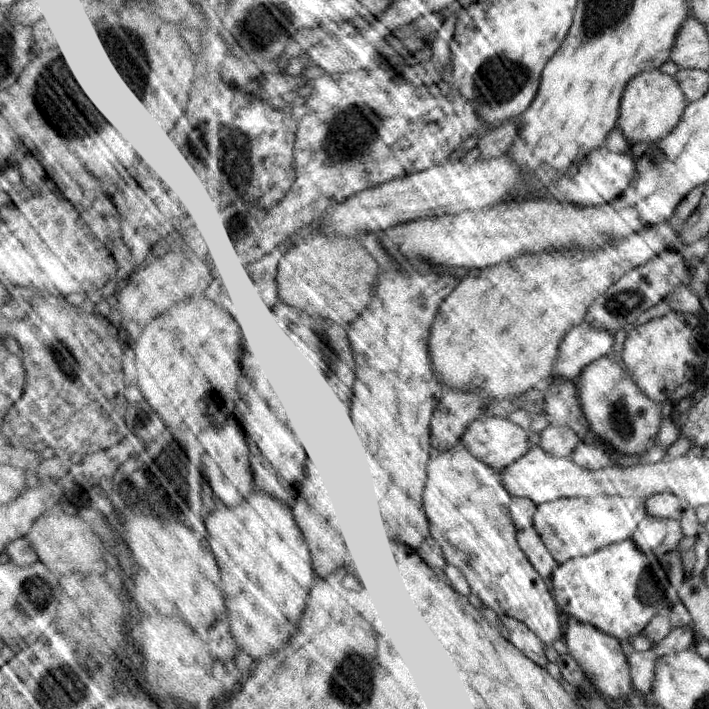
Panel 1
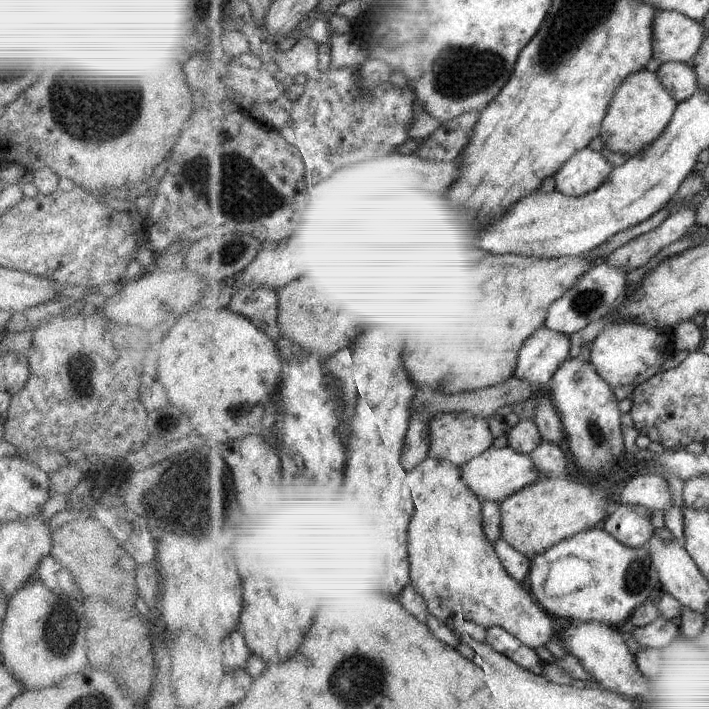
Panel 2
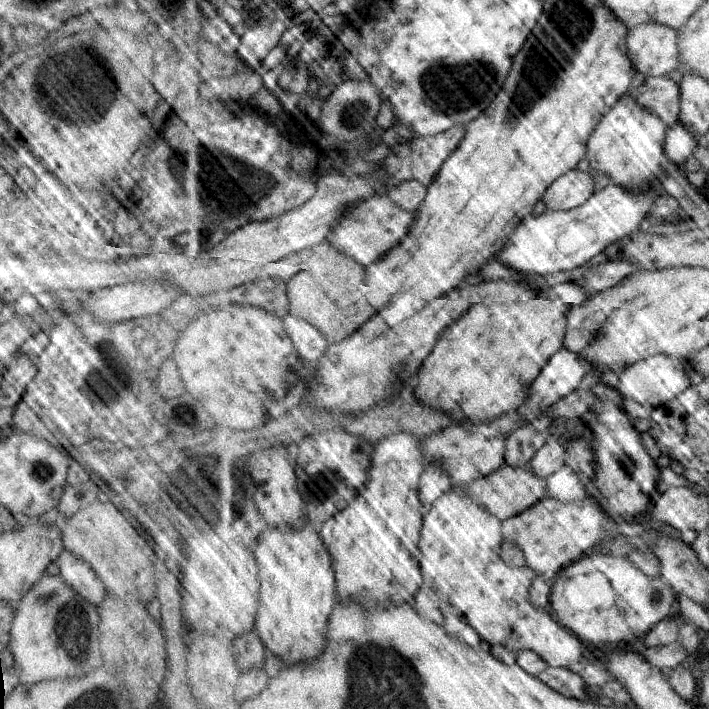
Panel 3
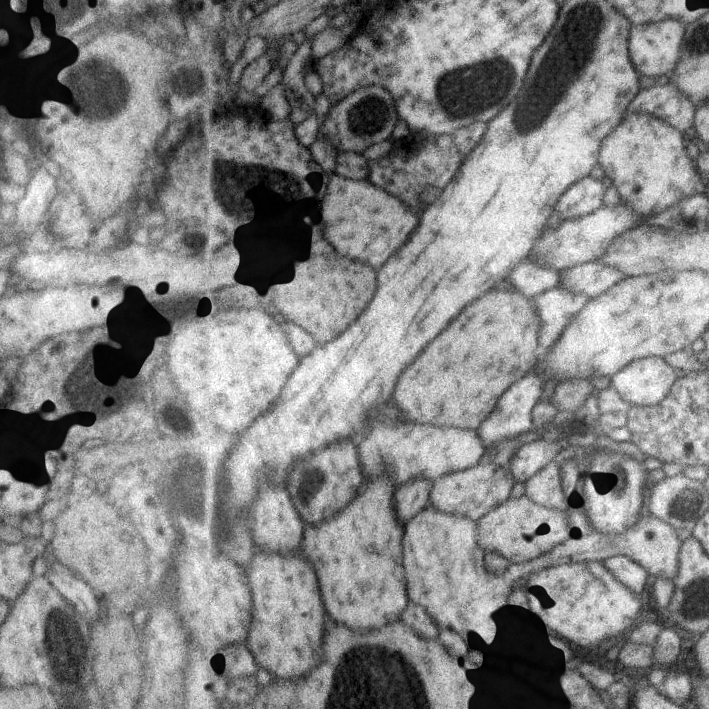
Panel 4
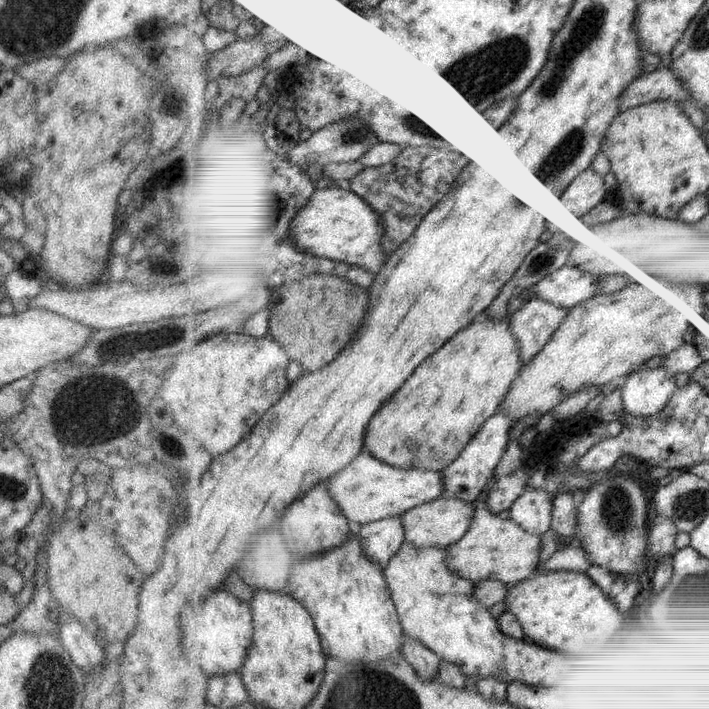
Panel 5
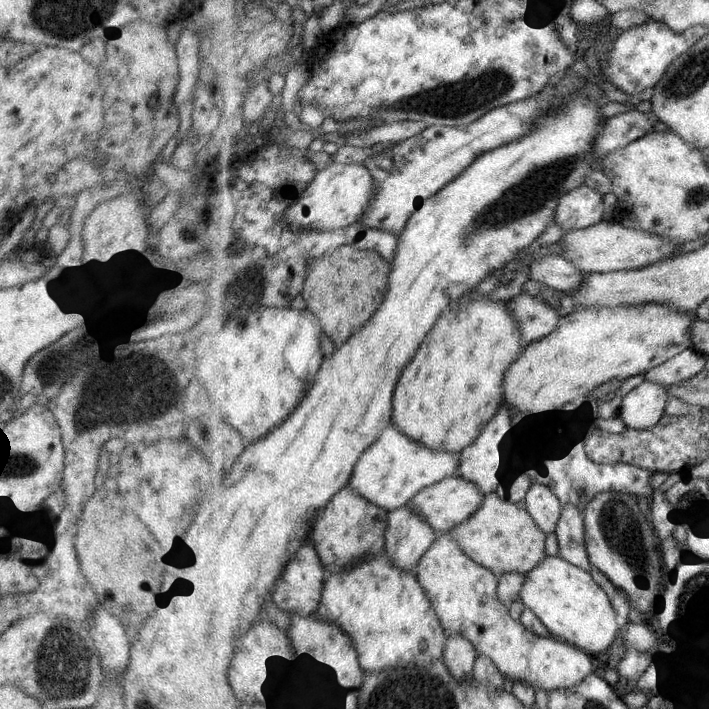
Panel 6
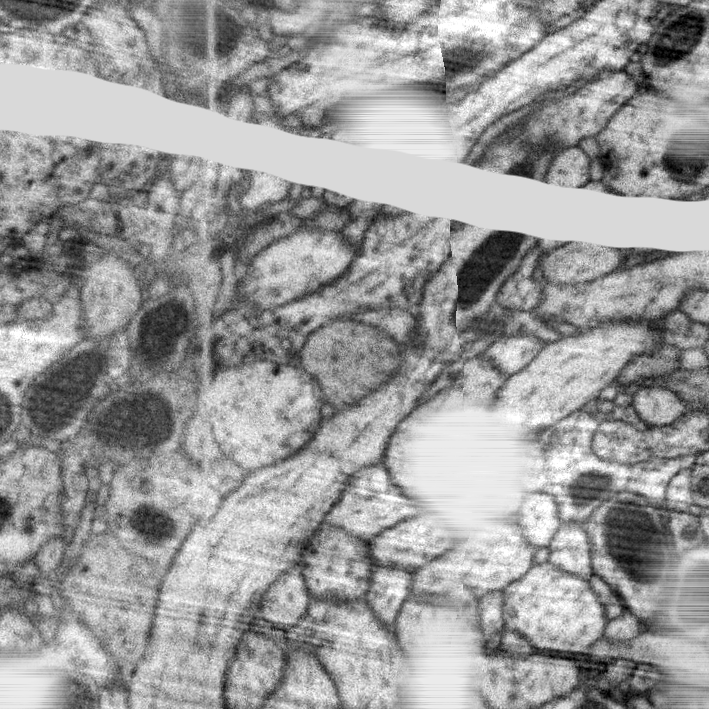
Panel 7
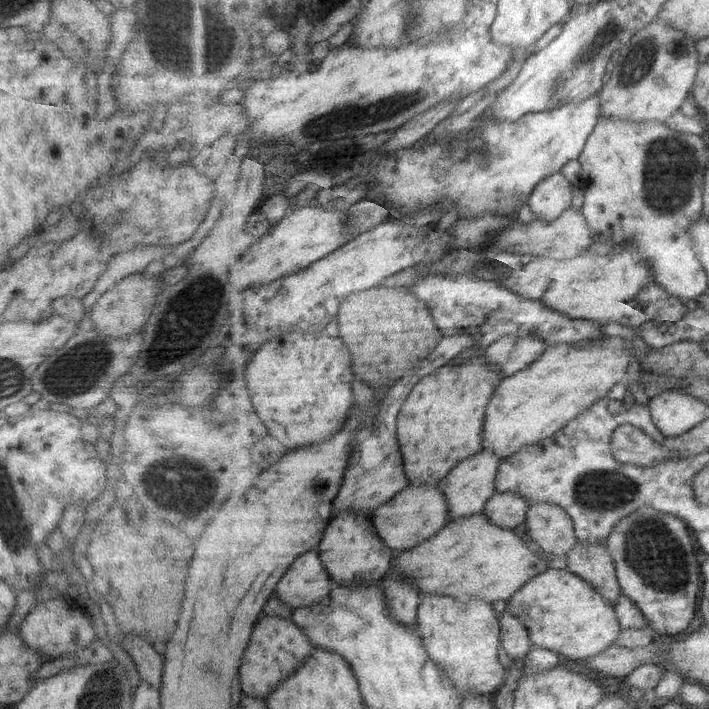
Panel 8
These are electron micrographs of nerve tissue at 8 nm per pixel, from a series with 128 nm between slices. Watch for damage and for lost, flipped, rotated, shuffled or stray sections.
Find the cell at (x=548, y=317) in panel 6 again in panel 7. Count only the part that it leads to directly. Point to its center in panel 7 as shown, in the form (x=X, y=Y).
(x=512, y=354)

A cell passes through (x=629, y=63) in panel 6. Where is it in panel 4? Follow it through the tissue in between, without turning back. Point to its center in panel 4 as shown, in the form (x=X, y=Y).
(x=657, y=48)

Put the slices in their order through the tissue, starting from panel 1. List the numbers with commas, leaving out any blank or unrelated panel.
1, 2, 3, 4, 5, 6, 7, 8

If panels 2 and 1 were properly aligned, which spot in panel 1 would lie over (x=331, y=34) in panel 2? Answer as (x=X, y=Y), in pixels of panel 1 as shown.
(x=356, y=43)

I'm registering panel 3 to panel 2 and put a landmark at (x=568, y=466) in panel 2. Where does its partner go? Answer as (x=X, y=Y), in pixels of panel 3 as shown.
(x=591, y=484)

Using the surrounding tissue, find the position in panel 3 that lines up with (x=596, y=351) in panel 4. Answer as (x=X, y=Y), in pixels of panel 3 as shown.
(x=613, y=353)

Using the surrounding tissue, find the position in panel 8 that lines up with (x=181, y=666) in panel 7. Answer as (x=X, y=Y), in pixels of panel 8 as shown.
(x=203, y=639)

